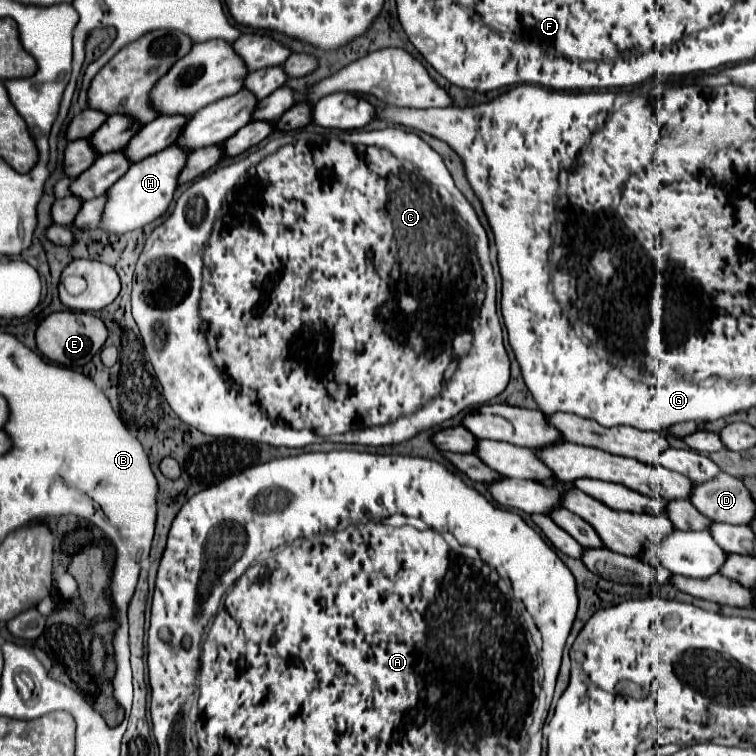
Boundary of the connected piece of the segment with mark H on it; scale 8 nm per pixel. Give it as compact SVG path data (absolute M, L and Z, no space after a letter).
M171 144L169 148L135 162L127 170L127 174L123 178L119 178L107 190L109 200L107 200L107 208L103 212L103 228L107 232L125 234L125 232L143 228L145 224L157 220L169 208L169 204L173 200L173 192L177 188L179 172L187 164L187 154L189 154L187 150L179 148L177 144Z

